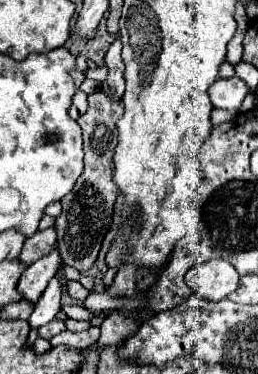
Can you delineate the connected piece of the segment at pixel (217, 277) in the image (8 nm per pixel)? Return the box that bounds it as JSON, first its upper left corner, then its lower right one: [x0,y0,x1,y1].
[186,259,238,301]

